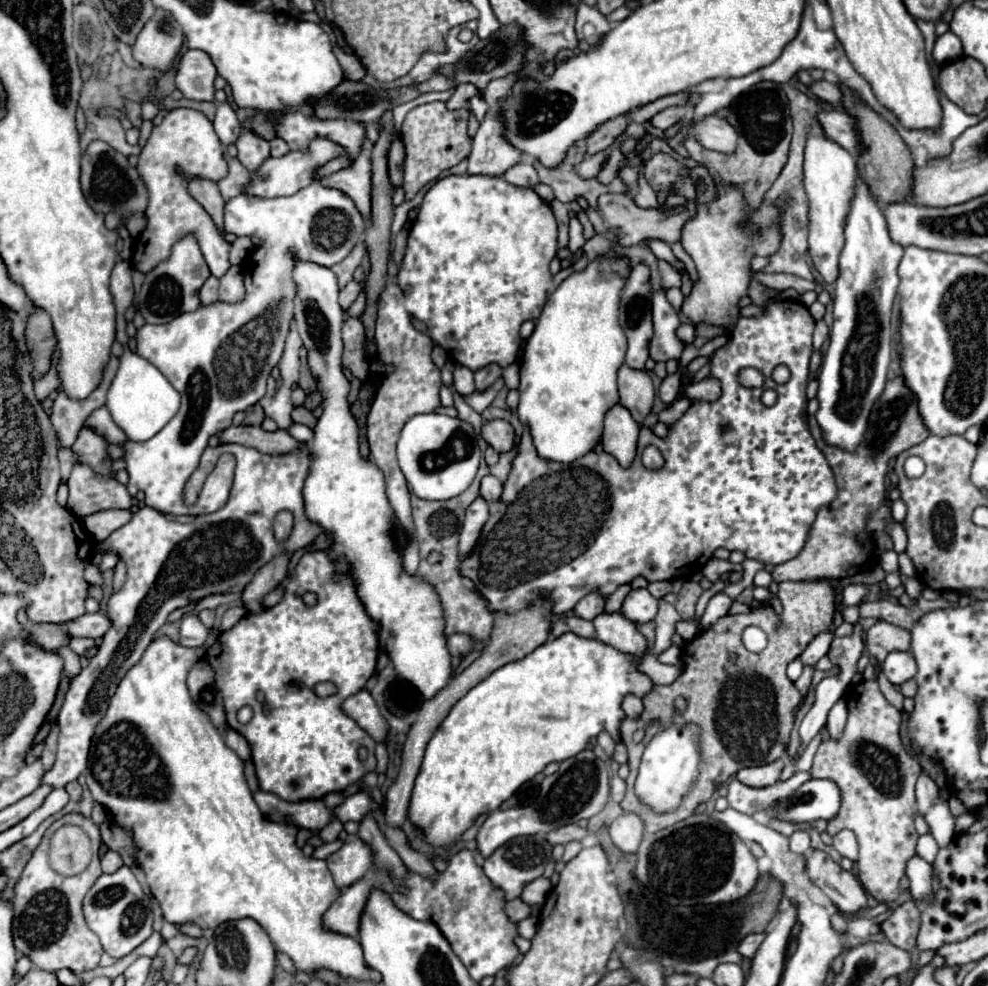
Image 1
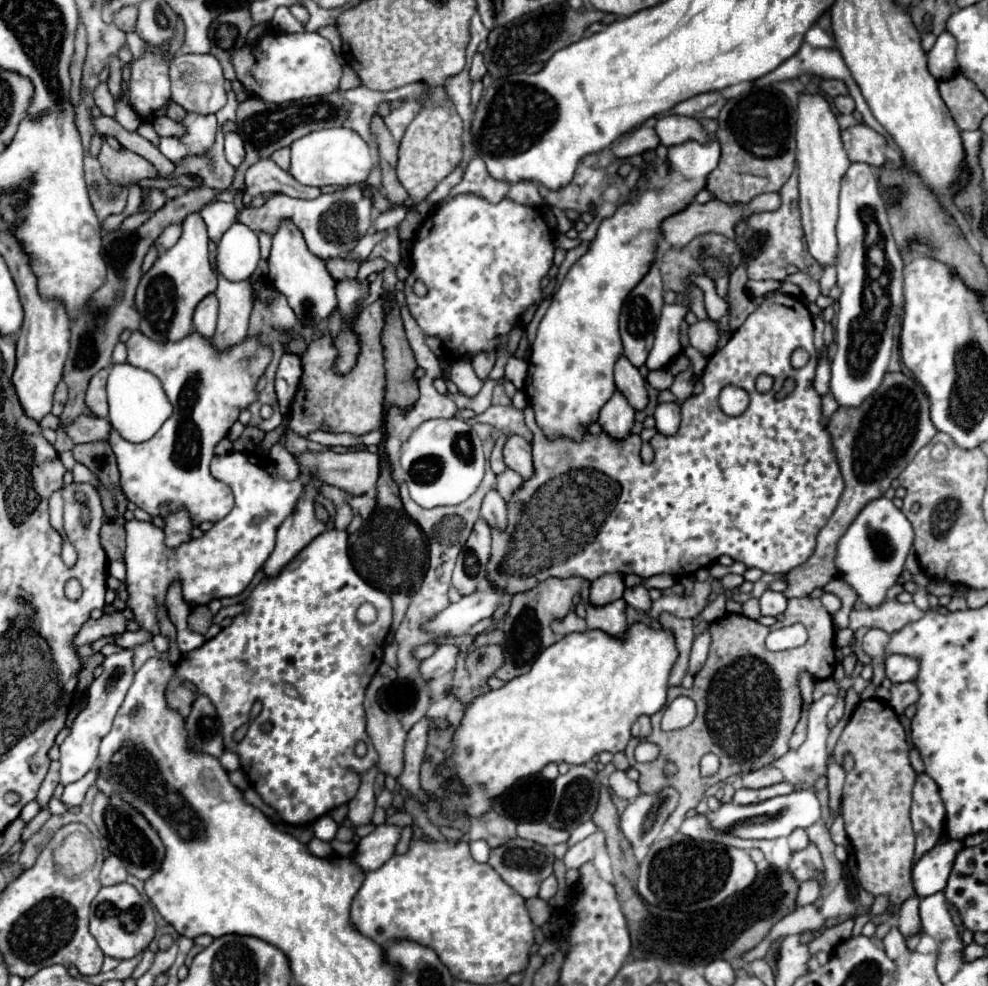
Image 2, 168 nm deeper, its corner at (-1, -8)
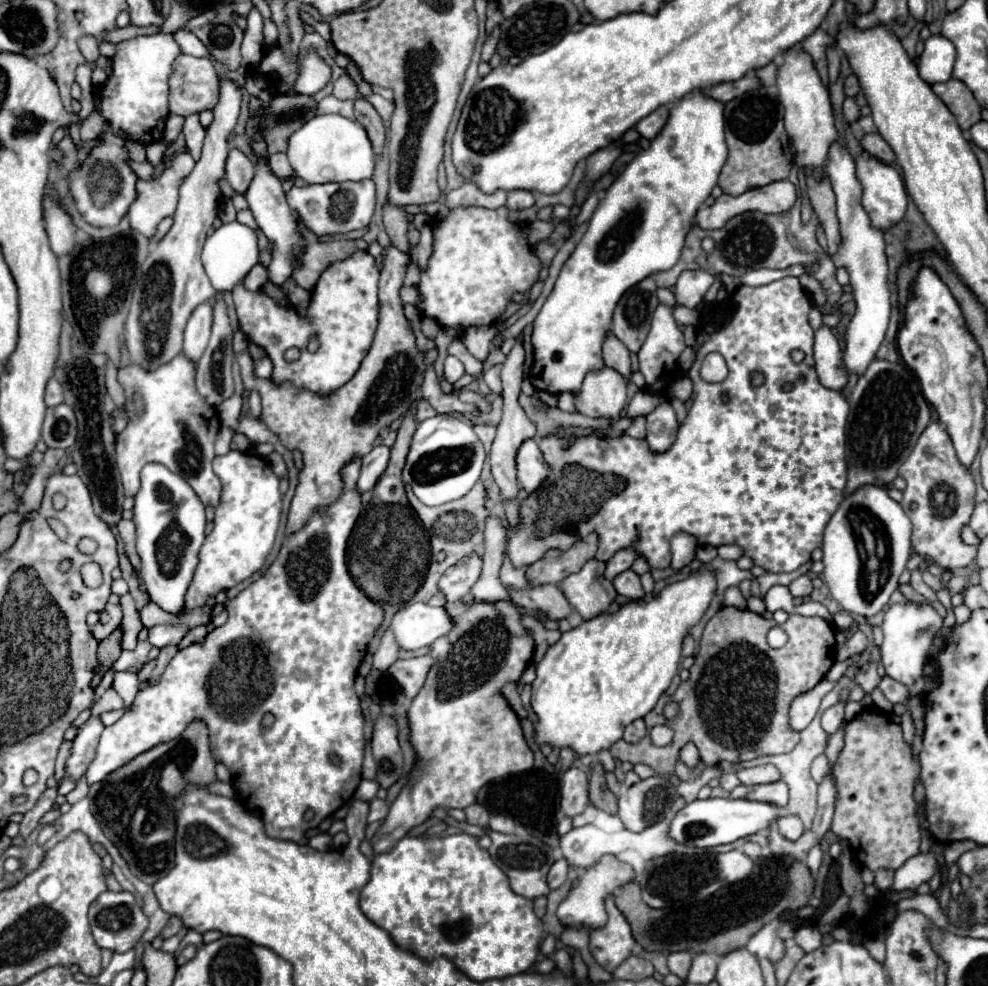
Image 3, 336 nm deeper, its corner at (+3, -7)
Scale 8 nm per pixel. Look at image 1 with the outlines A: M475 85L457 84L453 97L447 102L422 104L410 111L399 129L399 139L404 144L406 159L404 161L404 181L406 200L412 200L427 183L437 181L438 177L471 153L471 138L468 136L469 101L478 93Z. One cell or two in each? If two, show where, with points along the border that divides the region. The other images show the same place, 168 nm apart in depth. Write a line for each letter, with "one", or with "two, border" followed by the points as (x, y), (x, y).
A: two, border (446, 102), (445, 105), (451, 110), (467, 105)

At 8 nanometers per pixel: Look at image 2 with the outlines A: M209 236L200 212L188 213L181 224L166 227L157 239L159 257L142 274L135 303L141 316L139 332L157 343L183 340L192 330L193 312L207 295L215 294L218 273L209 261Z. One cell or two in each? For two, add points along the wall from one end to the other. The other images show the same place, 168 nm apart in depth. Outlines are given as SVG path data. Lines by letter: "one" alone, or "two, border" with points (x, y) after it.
A: two, border (181, 224), (178, 238), (159, 254)

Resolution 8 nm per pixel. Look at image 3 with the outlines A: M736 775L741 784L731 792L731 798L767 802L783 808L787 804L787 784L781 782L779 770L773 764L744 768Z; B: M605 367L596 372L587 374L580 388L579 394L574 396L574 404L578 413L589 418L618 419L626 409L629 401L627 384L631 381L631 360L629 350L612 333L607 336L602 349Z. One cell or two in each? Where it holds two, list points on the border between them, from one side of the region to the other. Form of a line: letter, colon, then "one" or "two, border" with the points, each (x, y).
A: two, border (778, 781), (761, 783), (745, 786)
B: two, border (605, 367), (612, 367), (627, 383)

